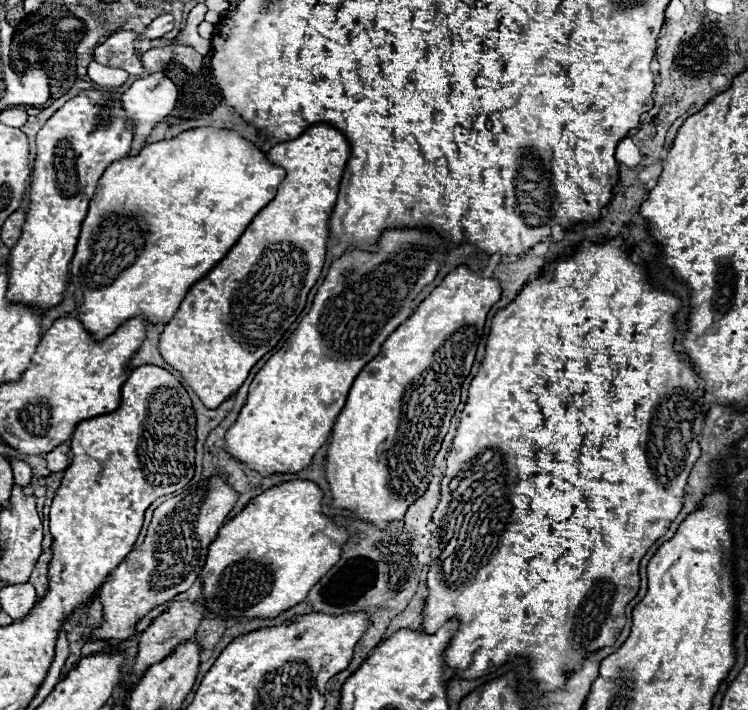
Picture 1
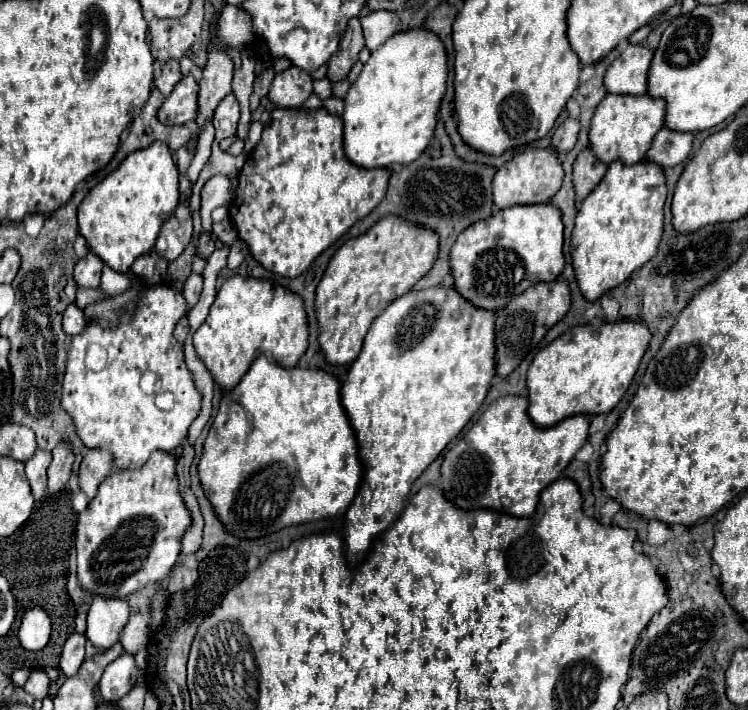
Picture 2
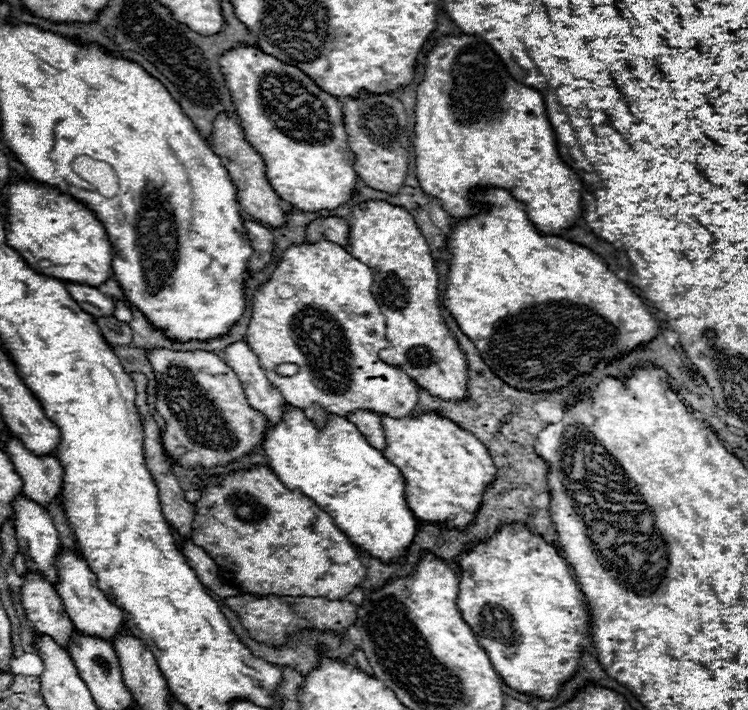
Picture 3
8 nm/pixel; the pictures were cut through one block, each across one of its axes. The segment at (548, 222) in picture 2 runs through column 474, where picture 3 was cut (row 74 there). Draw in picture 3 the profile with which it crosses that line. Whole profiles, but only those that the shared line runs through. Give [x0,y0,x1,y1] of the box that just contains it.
[222,46,358,212]

